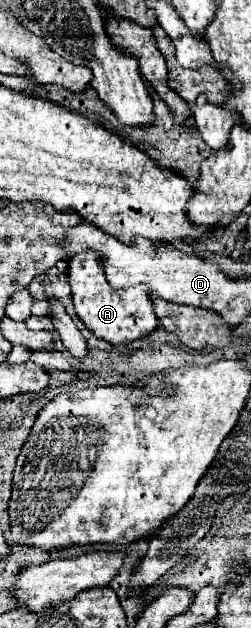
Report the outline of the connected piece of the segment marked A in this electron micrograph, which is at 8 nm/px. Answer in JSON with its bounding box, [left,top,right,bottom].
[68,252,158,346]

